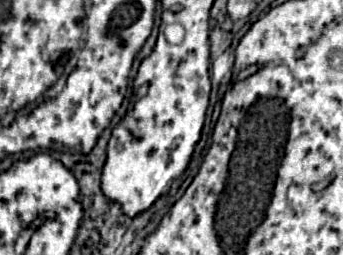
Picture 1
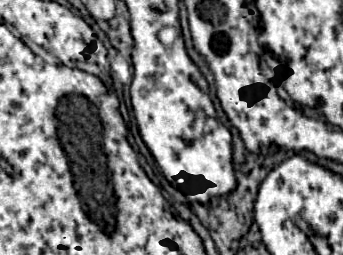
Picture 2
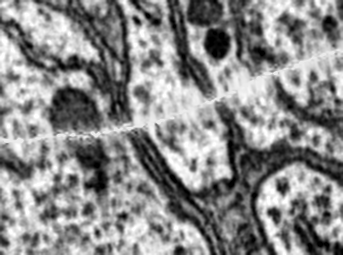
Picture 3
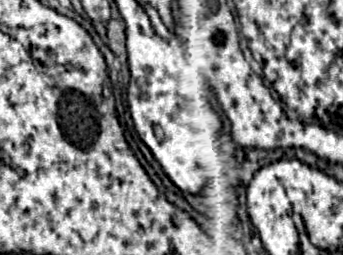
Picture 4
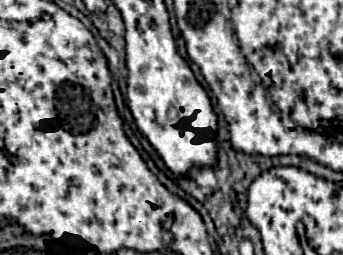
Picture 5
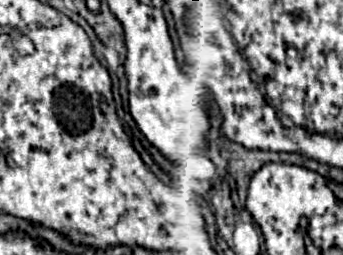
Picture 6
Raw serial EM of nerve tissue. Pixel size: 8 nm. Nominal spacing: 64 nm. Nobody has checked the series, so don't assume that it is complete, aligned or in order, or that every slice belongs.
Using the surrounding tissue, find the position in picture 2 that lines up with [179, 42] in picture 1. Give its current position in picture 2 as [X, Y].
[163, 42]

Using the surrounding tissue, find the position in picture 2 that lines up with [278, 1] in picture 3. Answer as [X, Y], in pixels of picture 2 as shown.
[282, 0]

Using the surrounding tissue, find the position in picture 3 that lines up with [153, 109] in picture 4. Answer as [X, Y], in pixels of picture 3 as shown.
[149, 106]

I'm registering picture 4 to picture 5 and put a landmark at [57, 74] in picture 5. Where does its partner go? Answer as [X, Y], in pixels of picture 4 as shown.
[58, 79]

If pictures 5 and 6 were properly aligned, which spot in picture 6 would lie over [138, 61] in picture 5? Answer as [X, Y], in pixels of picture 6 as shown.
[138, 66]

